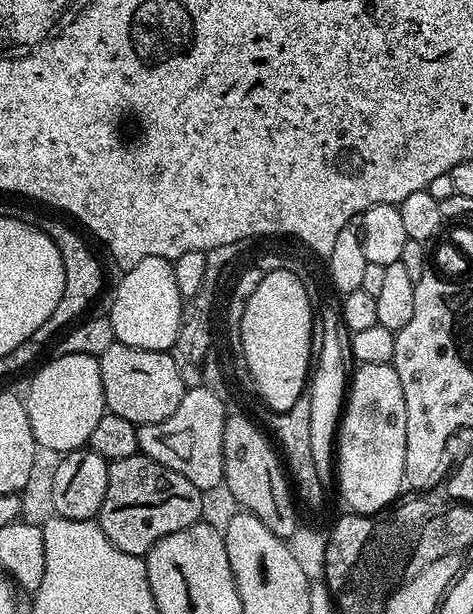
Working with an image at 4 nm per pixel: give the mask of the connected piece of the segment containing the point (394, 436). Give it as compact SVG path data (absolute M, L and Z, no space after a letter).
M391 364L360 365L357 370L353 377L351 374L346 408L338 426L338 485L340 481L340 493L351 512L371 515L388 508L405 488L406 399L402 395L402 383L398 383L398 375Z

